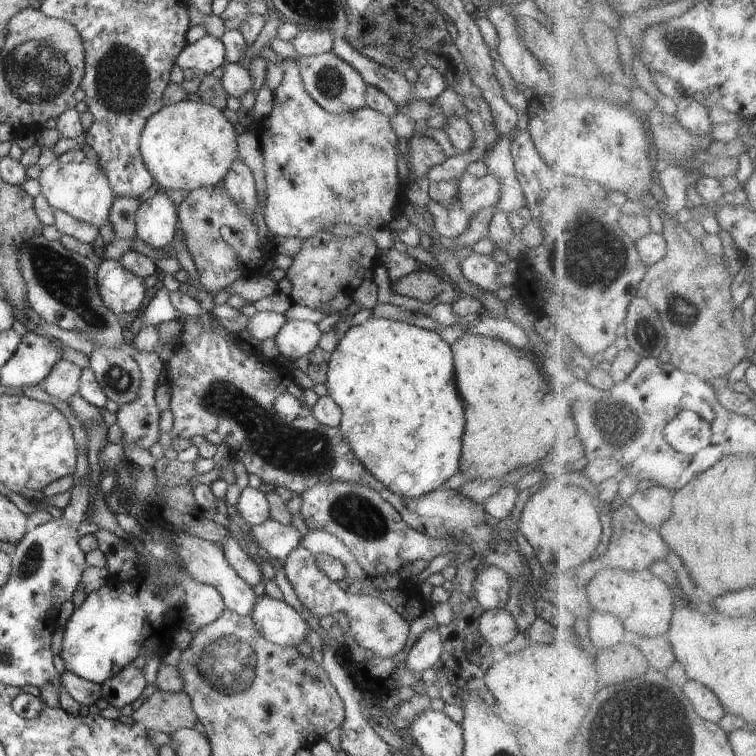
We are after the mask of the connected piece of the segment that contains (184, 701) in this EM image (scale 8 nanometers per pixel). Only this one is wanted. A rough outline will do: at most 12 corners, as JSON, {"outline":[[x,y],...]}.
{"outline":[[183,690],[154,692],[131,717],[168,735],[198,721]]}

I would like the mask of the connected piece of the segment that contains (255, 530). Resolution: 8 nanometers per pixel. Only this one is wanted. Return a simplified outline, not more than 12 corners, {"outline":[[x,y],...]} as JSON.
{"outline":[[270,518],[251,525],[255,549],[284,562],[303,539]]}

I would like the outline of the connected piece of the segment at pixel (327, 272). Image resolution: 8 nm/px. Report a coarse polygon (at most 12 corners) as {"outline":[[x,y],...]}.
{"outline":[[320,231],[286,278],[292,302],[351,297],[381,265],[374,240]]}

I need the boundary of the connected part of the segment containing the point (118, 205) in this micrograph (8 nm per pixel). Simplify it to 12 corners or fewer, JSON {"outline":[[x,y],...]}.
{"outline":[[117,196],[109,212],[114,239],[135,237],[135,196]]}

